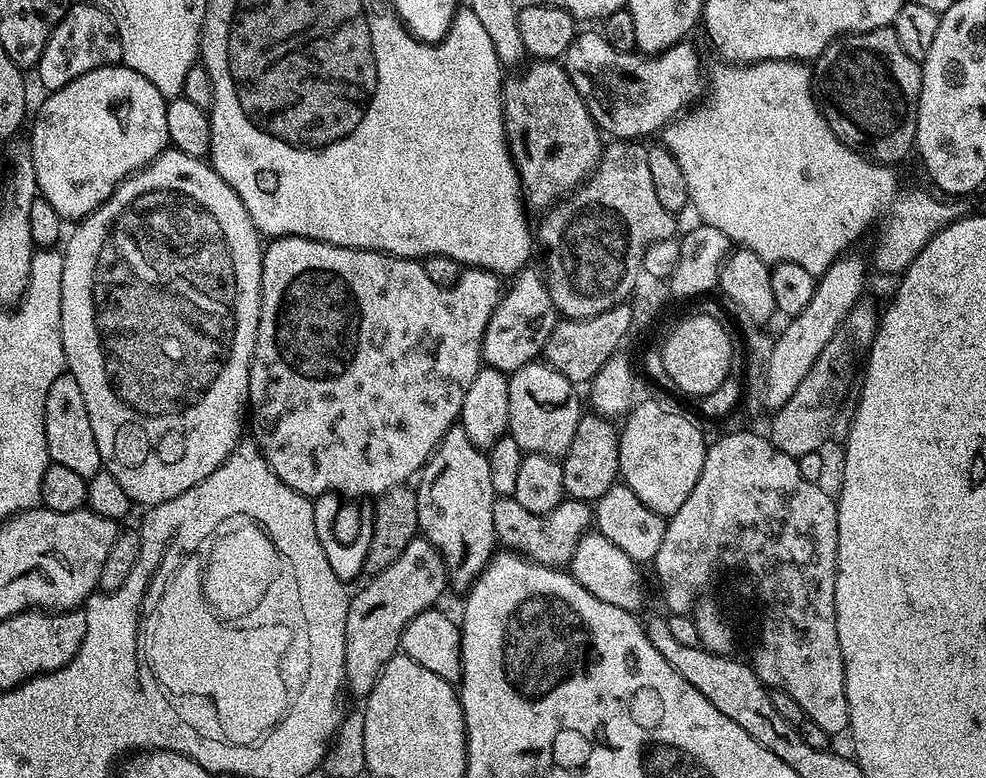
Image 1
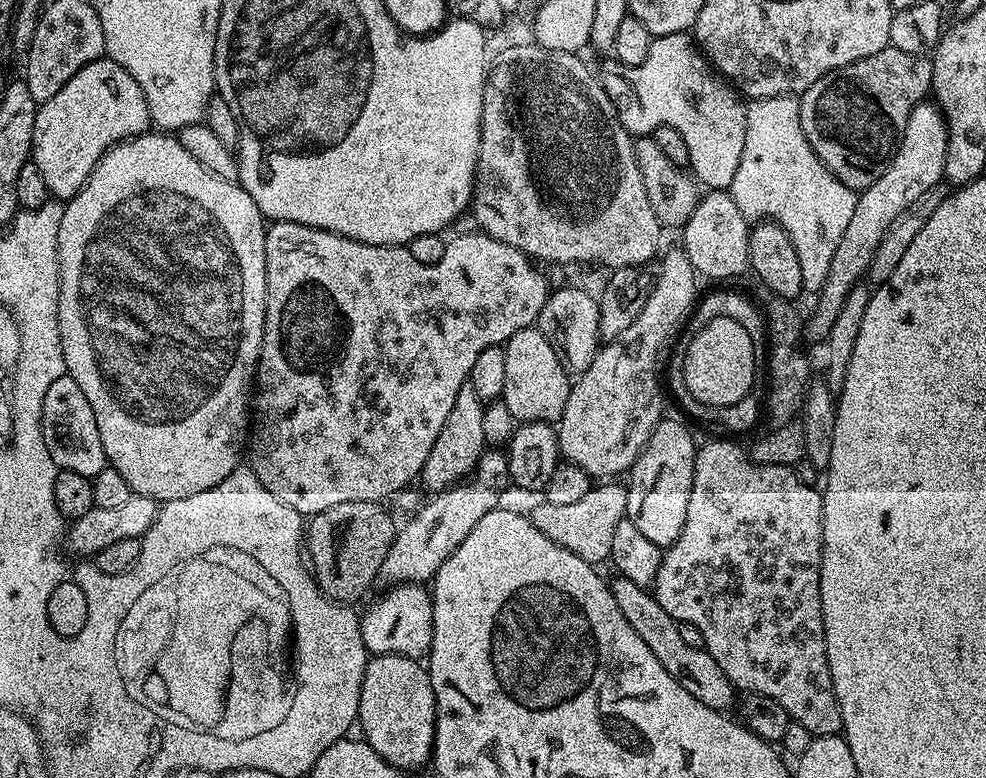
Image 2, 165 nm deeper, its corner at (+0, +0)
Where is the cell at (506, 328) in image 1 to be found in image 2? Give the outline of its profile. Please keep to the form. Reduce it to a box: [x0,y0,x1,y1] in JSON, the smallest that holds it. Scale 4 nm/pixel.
[538,288,601,374]

